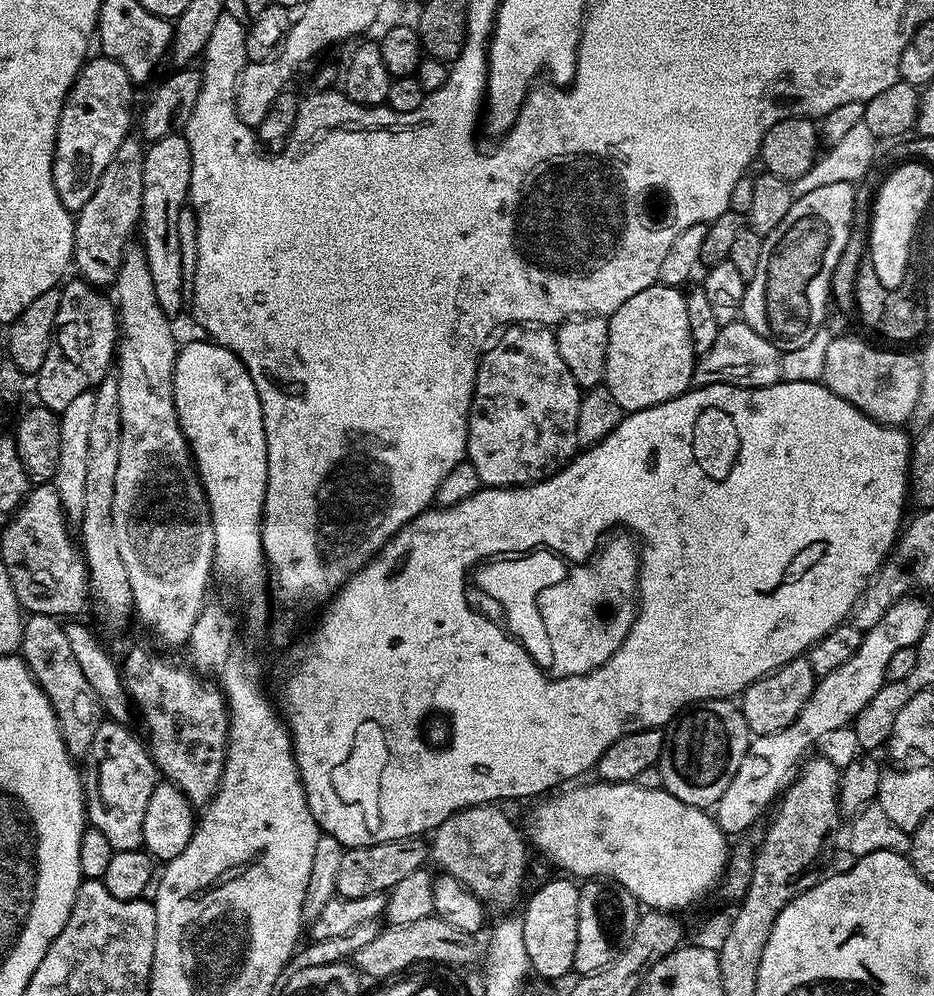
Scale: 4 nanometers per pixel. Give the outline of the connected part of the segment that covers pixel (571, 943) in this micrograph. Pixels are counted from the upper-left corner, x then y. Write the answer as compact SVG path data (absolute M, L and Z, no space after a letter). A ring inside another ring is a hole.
M557 876L544 883L530 898L523 909L524 942L529 954L531 969L542 977L554 980L573 971L574 951L577 950L579 885L569 877Z

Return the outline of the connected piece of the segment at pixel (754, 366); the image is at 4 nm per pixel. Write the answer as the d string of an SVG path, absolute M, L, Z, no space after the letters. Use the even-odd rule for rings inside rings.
M739 322L724 327L717 327L714 343L706 354L696 357L690 385L694 388L702 386L742 386L743 388L769 388L781 379L781 353L776 352L758 334L750 334Z

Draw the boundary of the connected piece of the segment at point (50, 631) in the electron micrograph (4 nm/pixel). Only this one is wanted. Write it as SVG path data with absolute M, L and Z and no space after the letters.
M32 612L24 621L19 651L58 718L68 753L74 758L84 758L106 715L100 707L97 694L82 674L82 669L70 650L69 639L64 633L65 625L60 620L61 617L55 612Z

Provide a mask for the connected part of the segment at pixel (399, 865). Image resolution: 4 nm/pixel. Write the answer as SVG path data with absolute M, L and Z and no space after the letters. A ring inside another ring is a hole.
M407 836L374 846L358 846L345 851L342 867L338 869L336 896L346 899L365 898L391 892L402 878L414 874L414 870L425 867L430 860L430 844L424 836Z

